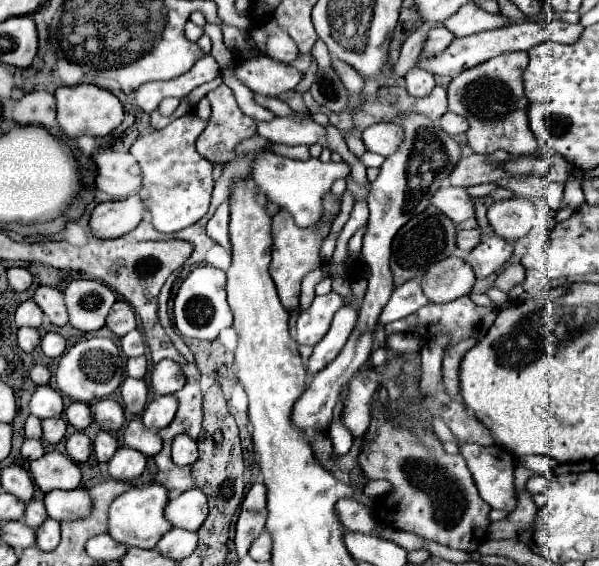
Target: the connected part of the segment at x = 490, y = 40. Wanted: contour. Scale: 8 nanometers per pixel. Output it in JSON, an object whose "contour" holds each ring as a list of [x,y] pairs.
{"contour":[[[524,21],[524,23],[516,23],[516,25],[509,25],[494,31],[482,31],[482,33],[474,33],[468,37],[460,37],[454,39],[450,43],[450,47],[432,59],[422,59],[416,63],[416,67],[426,69],[434,75],[456,75],[464,69],[470,69],[478,63],[484,63],[496,55],[500,55],[502,51],[510,53],[510,51],[528,51],[538,43],[544,41],[556,41],[556,43],[564,43],[564,45],[572,45],[574,41],[578,41],[578,37],[582,37],[582,25],[572,25],[565,21]]]}

